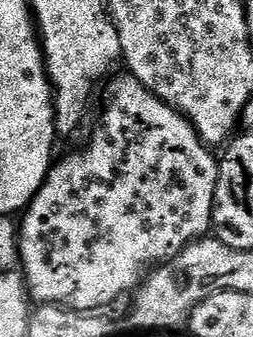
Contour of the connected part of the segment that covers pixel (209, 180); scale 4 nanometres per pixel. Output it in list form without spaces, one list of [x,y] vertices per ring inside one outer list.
[[[116,75],[110,81],[110,84],[112,83],[111,101],[108,102],[107,109],[100,114],[99,121],[96,122],[95,129],[92,130],[91,137],[87,140],[87,145],[80,152],[71,152],[64,160],[59,158],[52,163],[41,190],[37,190],[37,194],[32,198],[30,204],[23,209],[21,213],[23,221],[21,219],[18,221],[18,267],[21,269],[23,283],[26,285],[26,295],[36,305],[58,304],[59,307],[64,308],[66,303],[71,303],[75,304],[78,310],[84,307],[95,307],[95,304],[101,304],[103,301],[119,295],[123,289],[128,290],[131,284],[135,284],[137,275],[158,268],[166,260],[172,260],[174,256],[181,254],[195,241],[204,239],[212,231],[211,219],[215,209],[217,174],[219,173],[217,156],[211,153],[214,151],[204,144],[197,134],[197,130],[187,121],[185,116],[161,98],[157,98],[149,90],[145,90],[145,86],[141,86],[141,82],[137,82],[135,76],[122,75]]]

